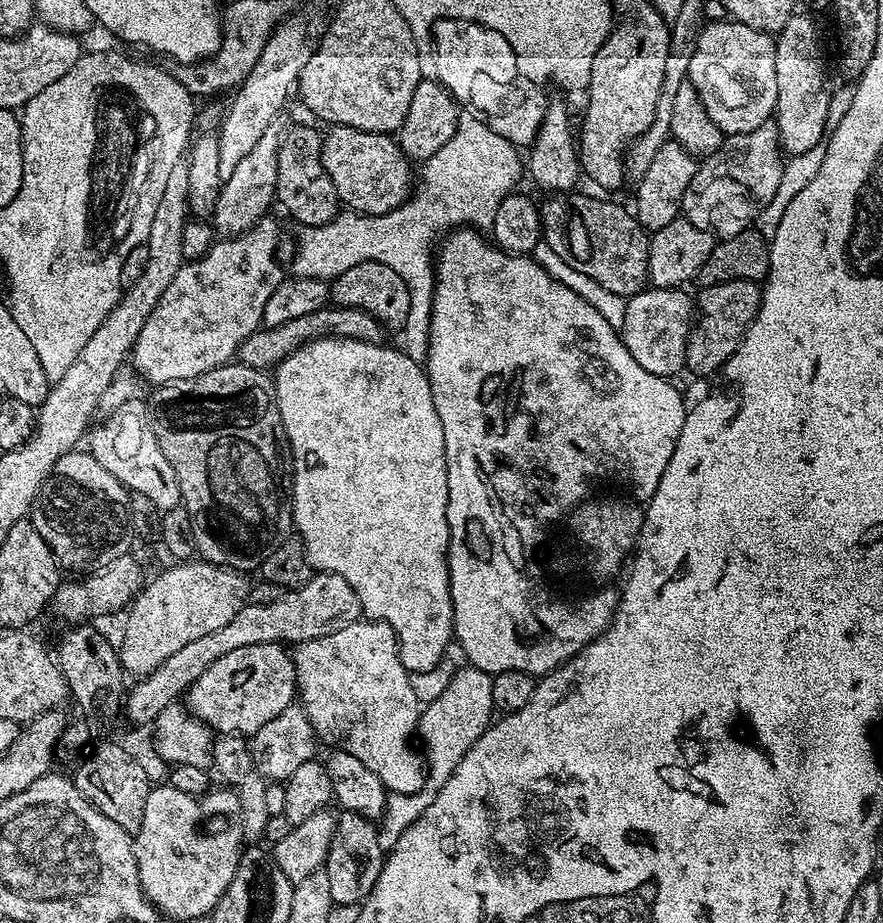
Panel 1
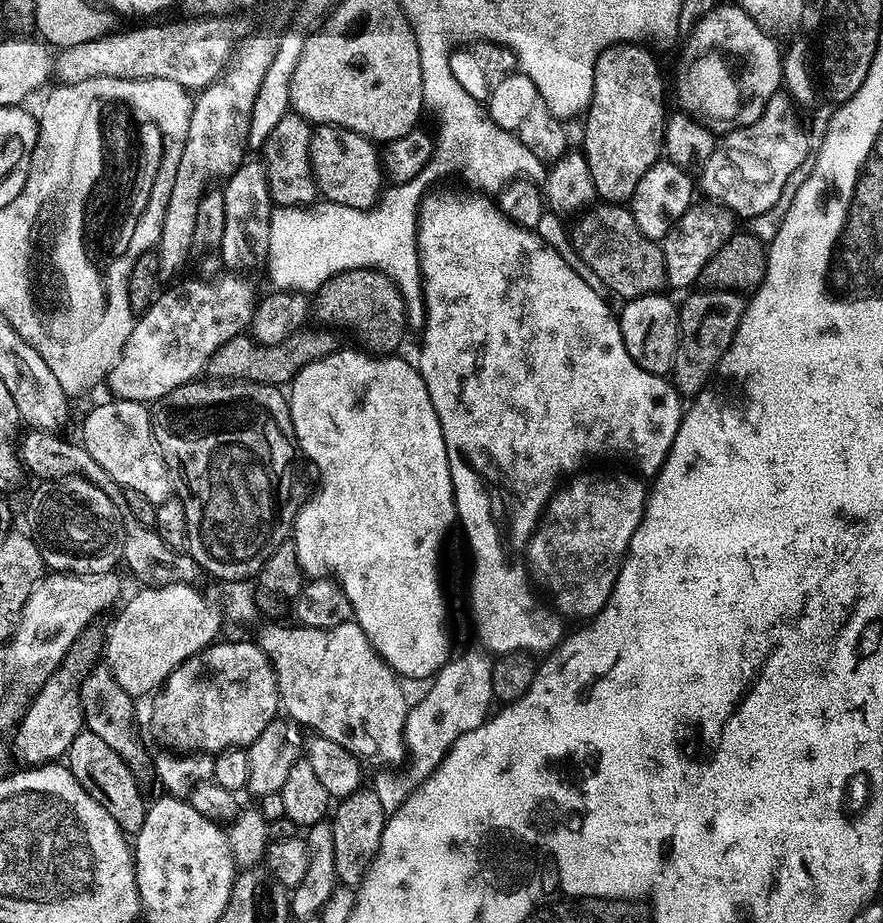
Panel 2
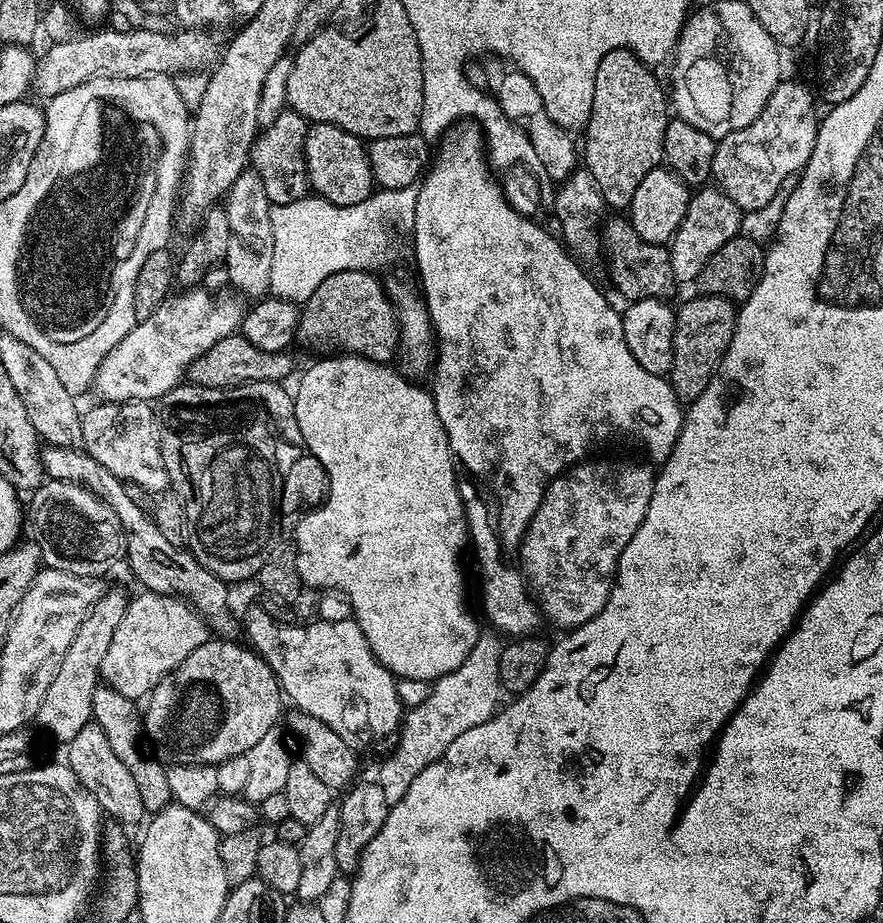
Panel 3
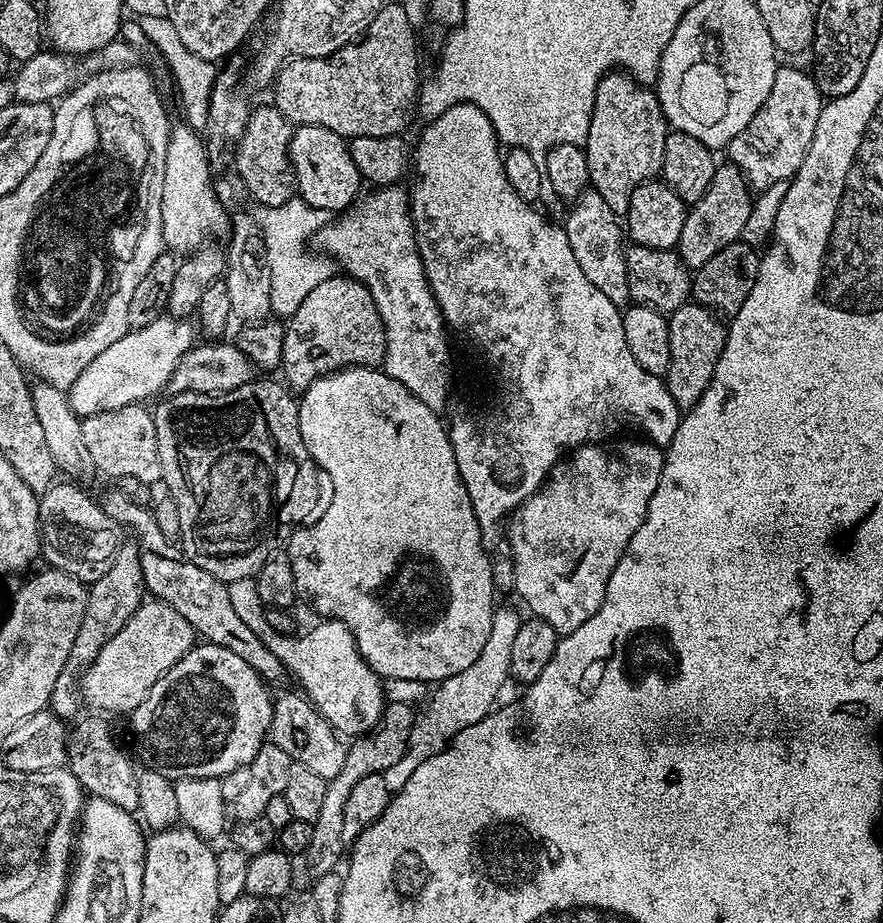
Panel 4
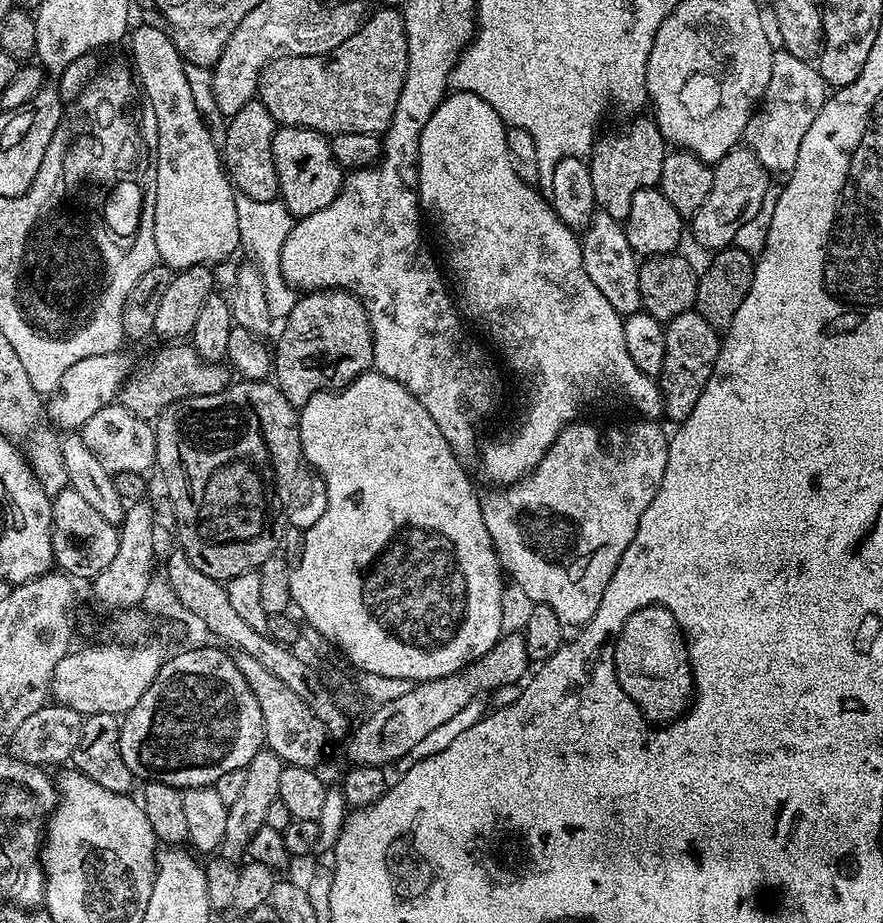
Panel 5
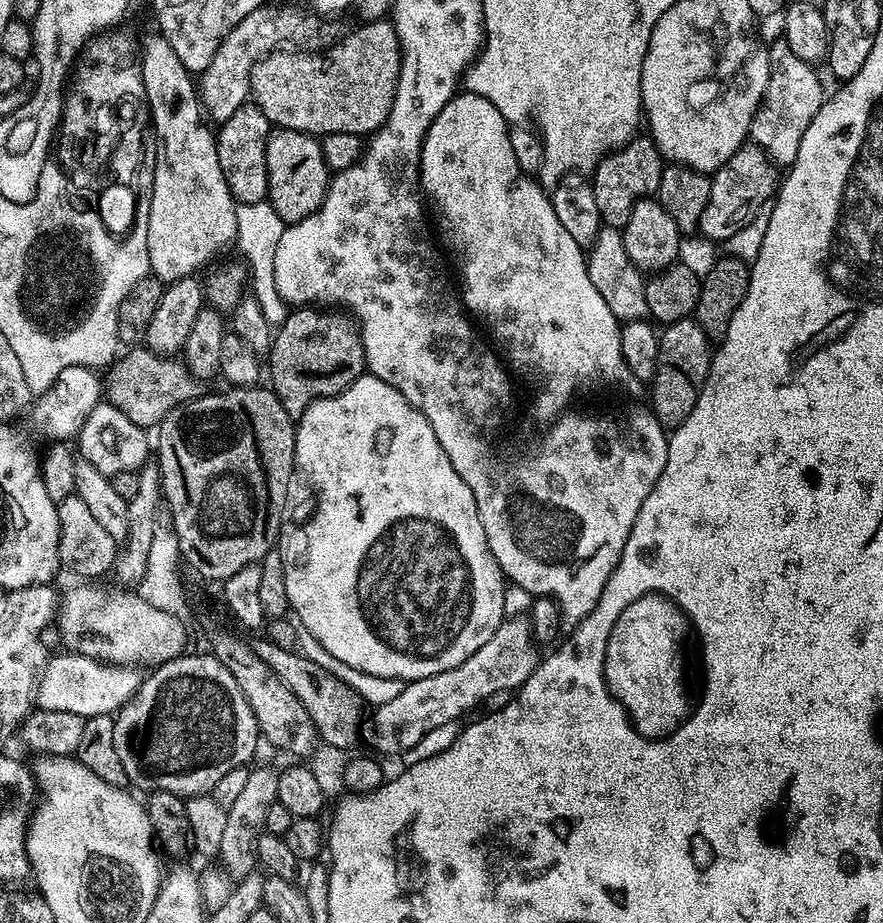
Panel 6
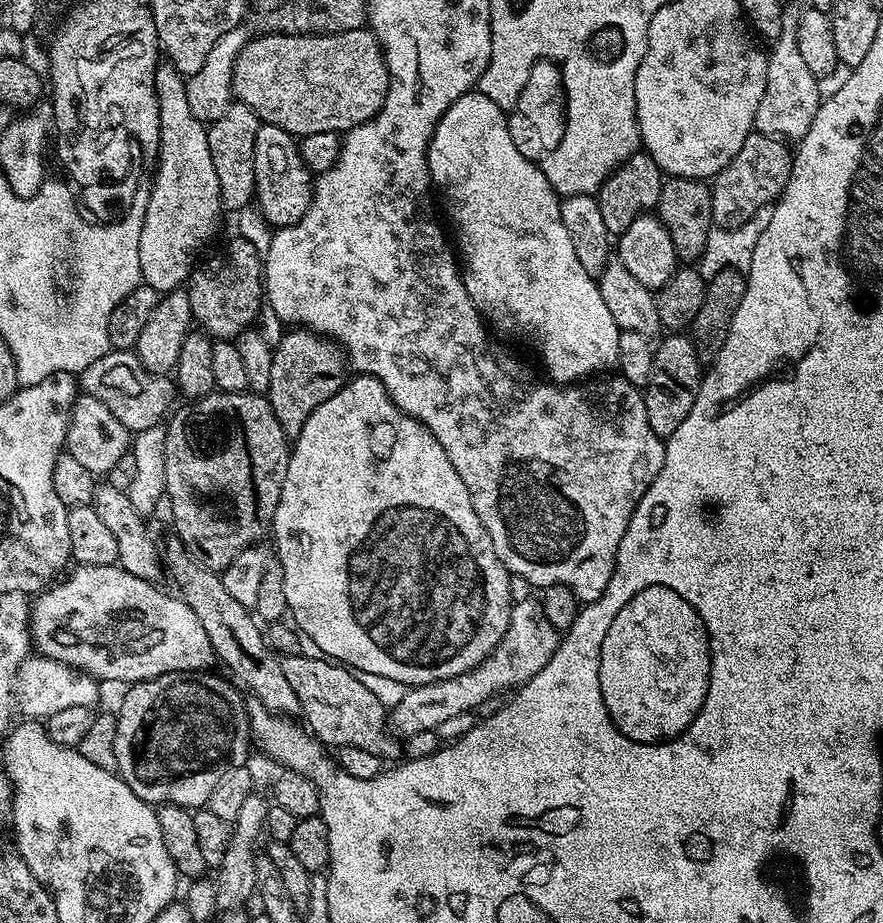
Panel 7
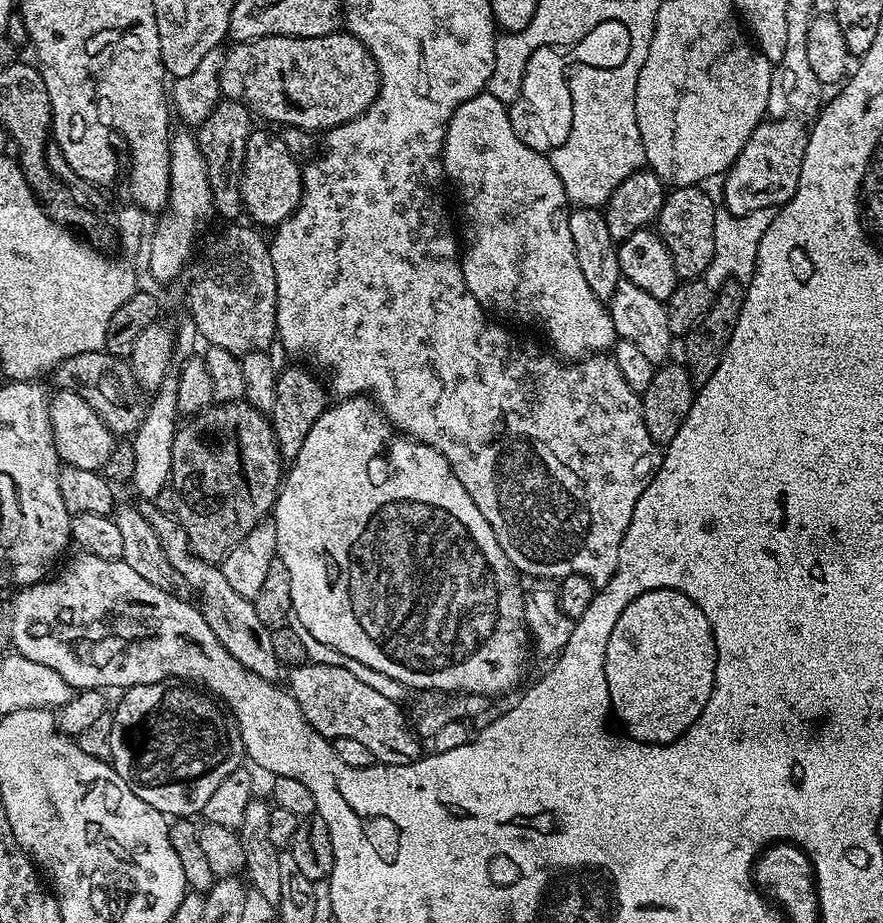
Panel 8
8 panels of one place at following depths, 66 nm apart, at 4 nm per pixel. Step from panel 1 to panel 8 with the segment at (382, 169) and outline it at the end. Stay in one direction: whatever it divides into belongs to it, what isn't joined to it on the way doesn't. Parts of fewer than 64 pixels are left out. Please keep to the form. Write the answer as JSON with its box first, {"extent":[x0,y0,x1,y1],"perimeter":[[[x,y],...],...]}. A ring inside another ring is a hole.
{"extent":[240,127,304,230],"perimeter":[[[257,127],[248,135],[244,169],[240,171],[240,197],[244,203],[244,212],[249,216],[247,219],[261,229],[272,230],[296,213],[304,187],[301,161],[294,159],[290,150],[286,150],[283,135],[276,133],[275,136],[267,132],[272,130],[264,128]]]}

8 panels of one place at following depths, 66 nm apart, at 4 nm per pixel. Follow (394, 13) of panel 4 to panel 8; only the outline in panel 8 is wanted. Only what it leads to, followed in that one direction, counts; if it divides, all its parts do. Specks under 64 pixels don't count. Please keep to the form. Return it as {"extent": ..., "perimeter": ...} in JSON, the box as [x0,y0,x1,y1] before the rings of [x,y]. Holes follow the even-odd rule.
{"extent":[220,30,380,130],"perimeter":[[[337,30],[328,36],[315,36],[314,38],[306,38],[305,36],[263,36],[257,40],[246,40],[236,42],[231,45],[232,49],[224,52],[224,61],[222,62],[222,70],[220,71],[220,94],[225,100],[233,100],[242,106],[246,106],[248,111],[260,116],[269,125],[280,124],[279,126],[287,126],[289,128],[302,128],[305,130],[327,130],[329,128],[337,128],[340,124],[350,122],[354,118],[361,116],[367,108],[374,102],[374,98],[380,89],[380,75],[378,74],[378,66],[374,62],[374,58],[370,54],[370,50],[365,46],[357,36],[353,36],[347,30]]]}

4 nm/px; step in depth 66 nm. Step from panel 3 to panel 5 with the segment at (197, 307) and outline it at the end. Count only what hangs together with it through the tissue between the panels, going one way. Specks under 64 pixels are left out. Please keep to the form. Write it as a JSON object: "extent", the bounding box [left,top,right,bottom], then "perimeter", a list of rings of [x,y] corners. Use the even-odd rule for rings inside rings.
{"extent":[46,350,130,430],"perimeter":[[[117,350],[110,354],[100,354],[90,358],[82,358],[82,362],[74,362],[66,374],[62,374],[60,385],[46,400],[46,412],[52,415],[52,420],[64,430],[80,430],[86,421],[94,418],[100,408],[113,403],[119,390],[130,375],[130,363],[123,356],[123,351]]]}

